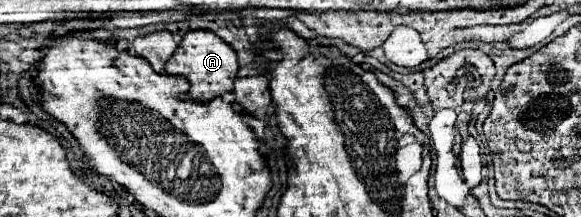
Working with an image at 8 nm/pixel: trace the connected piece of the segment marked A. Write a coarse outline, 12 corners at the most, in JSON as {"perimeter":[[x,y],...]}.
{"perimeter":[[209,30],[187,32],[165,74],[191,100],[231,92],[235,50]]}

